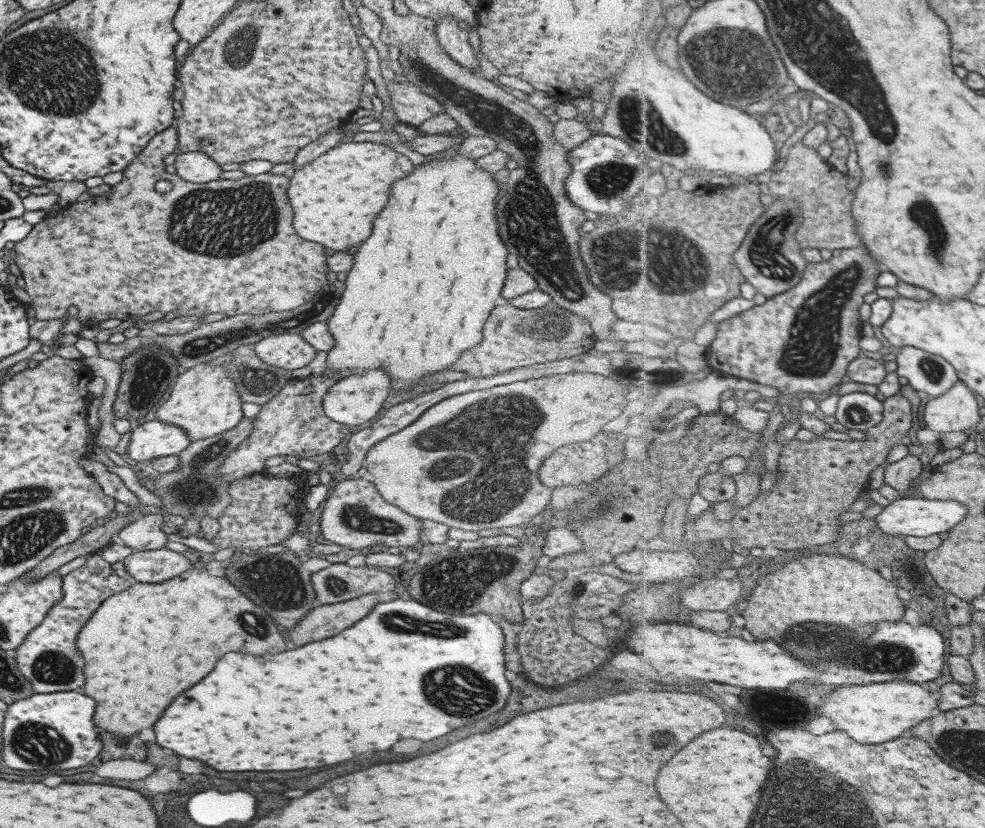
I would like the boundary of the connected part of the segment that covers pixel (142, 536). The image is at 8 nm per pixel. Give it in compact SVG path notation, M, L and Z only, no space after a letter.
M142 515L118 532L119 540L133 551L164 548L167 535L160 528L162 523L160 516Z

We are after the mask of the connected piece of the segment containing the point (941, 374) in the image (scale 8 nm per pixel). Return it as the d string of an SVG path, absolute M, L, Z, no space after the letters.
M904 346L898 355L892 358L897 364L899 377L904 377L908 384L917 392L927 393L931 397L943 397L951 391L953 386L959 383L957 370L945 358L939 357L931 352L913 346Z

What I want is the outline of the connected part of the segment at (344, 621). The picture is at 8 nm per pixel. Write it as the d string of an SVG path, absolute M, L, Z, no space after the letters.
M373 593L352 598L348 601L319 605L314 609L308 610L291 628L282 628L282 630L289 630L289 632L285 632L285 634L287 634L287 638L289 638L289 642L291 642L293 646L303 646L303 644L307 644L307 642L323 640L323 638L329 638L331 634L337 634L339 630L349 628L354 622L365 617L374 607L374 604L378 602L379 598L376 593Z

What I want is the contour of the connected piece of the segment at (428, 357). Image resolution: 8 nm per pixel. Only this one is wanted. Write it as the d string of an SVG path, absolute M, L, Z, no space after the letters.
M452 146L447 151L439 153L439 159L431 159L429 162L415 166L411 174L391 186L391 200L375 218L375 224L373 224L369 238L360 242L361 246L355 250L351 268L346 271L344 289L338 304L334 306L329 320L325 321L332 340L334 340L332 347L327 350L325 370L349 372L351 375L357 375L367 370L381 369L387 373L387 377L391 381L392 387L389 397L407 394L413 390L413 386L423 385L420 382L426 374L451 369L452 364L459 359L459 355L480 343L482 326L488 314L493 307L502 302L500 290L506 277L505 256L508 252L497 236L497 221L494 213L494 204L498 199L499 192L501 192L499 186L502 183L493 181L493 172L478 168L476 166L477 160L467 159L467 157L459 155L456 148L457 146Z

